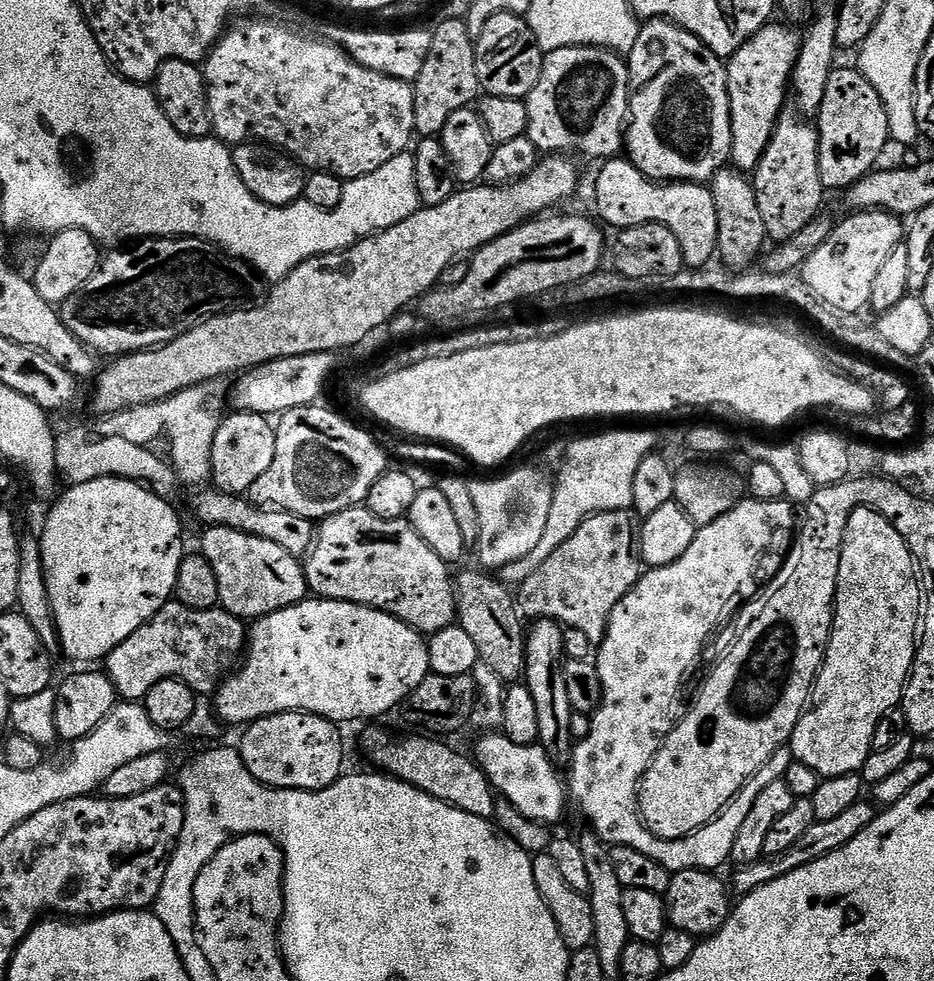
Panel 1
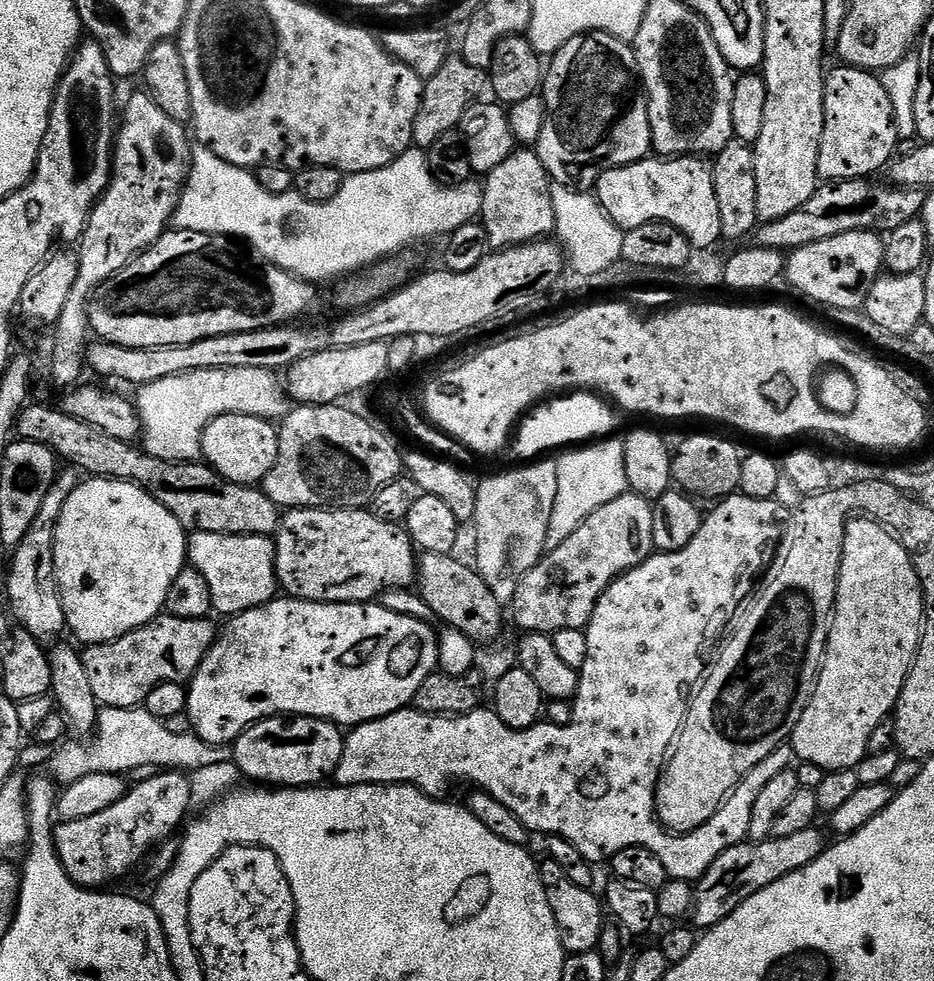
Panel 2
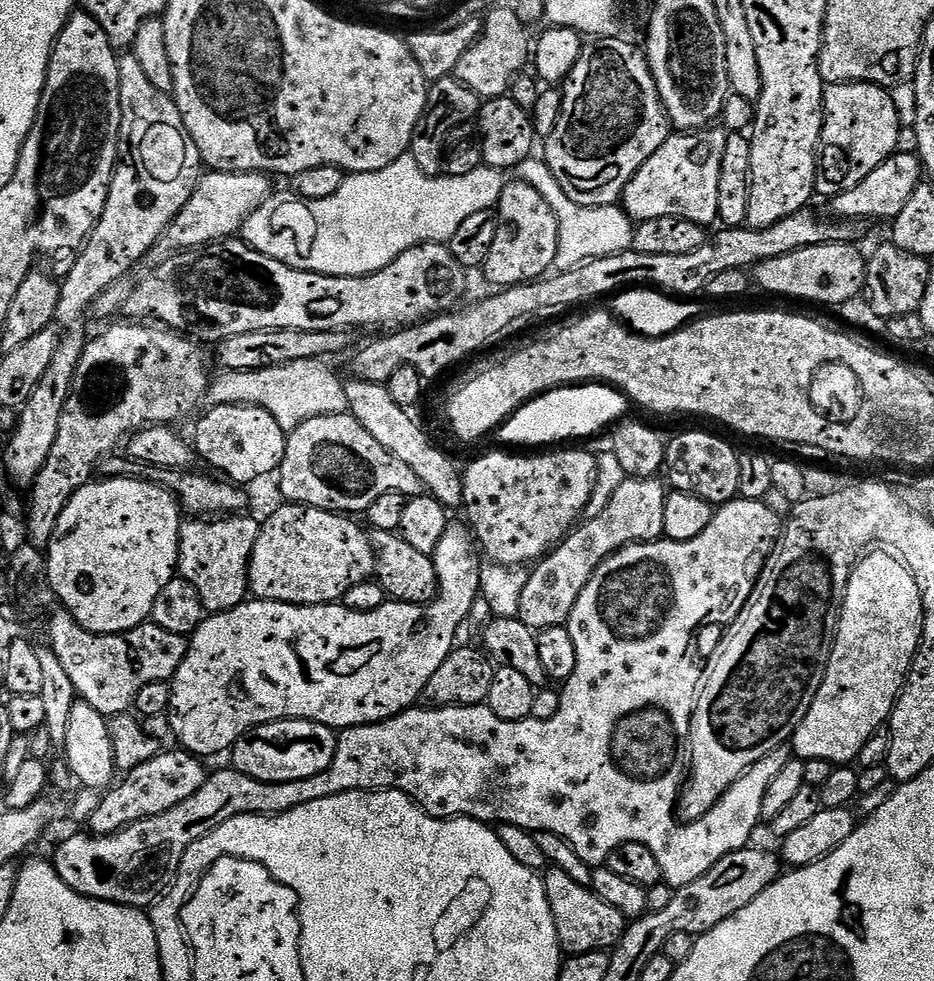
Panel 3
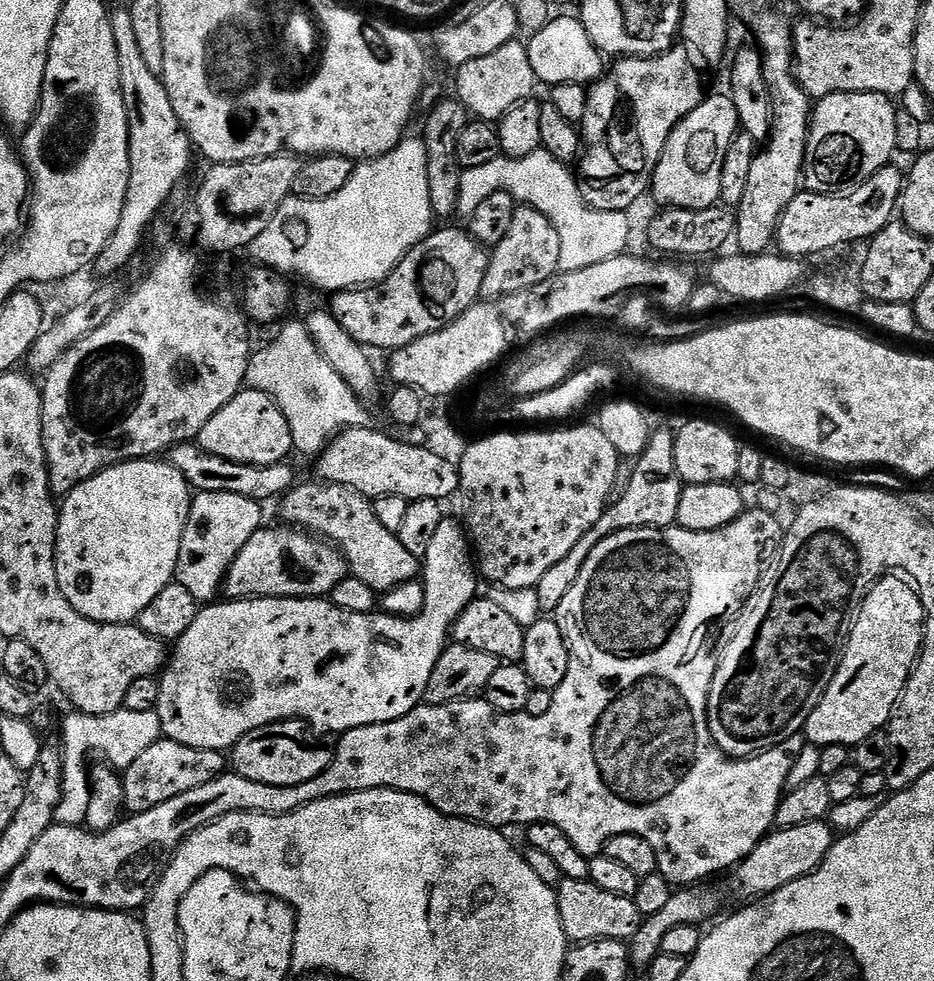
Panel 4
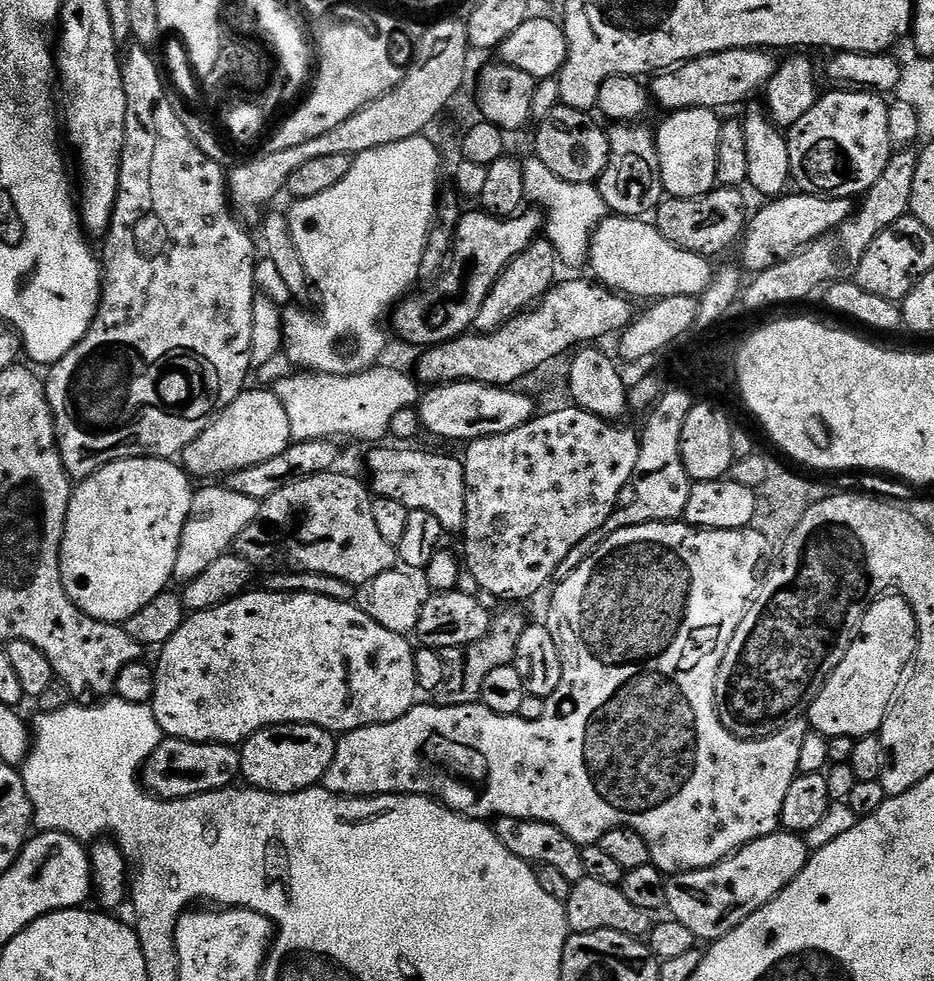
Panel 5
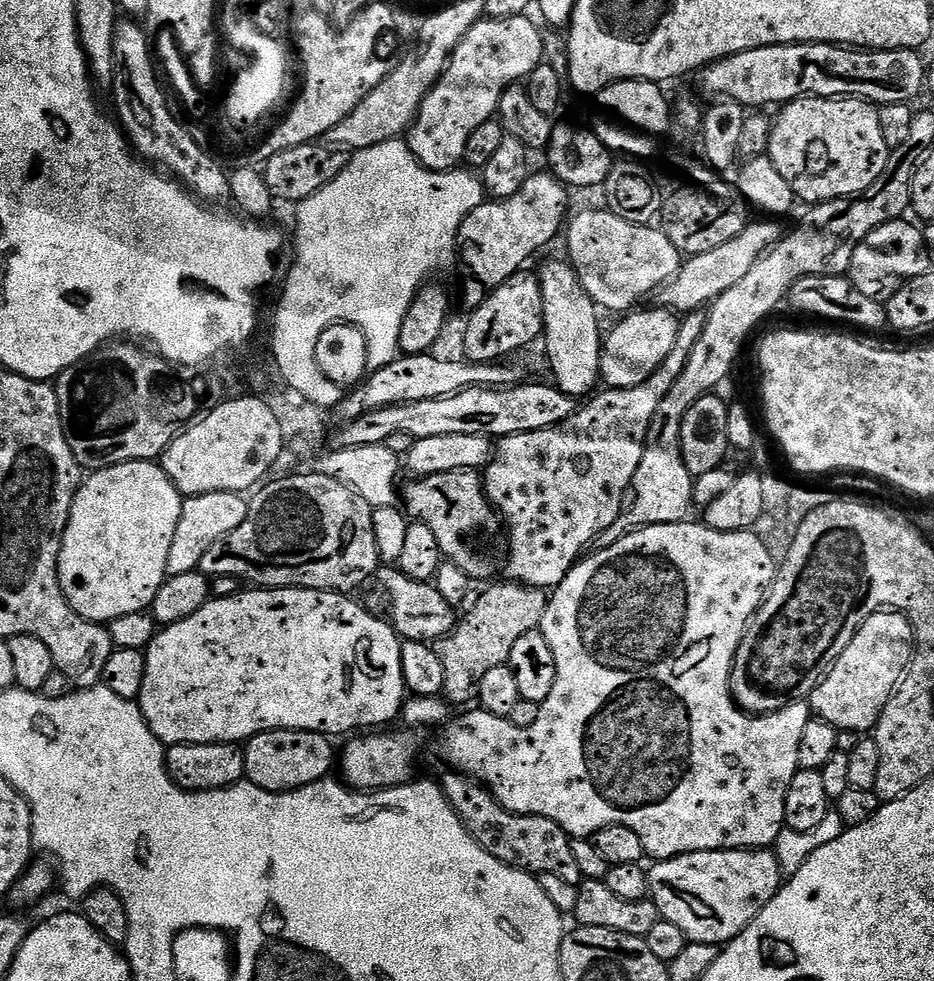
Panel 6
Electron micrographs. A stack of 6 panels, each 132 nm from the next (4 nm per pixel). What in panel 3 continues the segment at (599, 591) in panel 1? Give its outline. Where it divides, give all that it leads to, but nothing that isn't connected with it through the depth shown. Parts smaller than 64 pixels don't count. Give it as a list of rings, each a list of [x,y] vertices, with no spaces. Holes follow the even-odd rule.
[[[656,476],[625,478],[622,486],[614,490],[610,502],[606,502],[602,514],[588,516],[583,522],[577,523],[547,556],[528,572],[518,615],[521,622],[534,630],[567,625],[582,590],[586,590],[586,582],[590,582],[594,570],[598,570],[604,559],[628,544],[658,540],[664,536],[668,493],[665,481]]]

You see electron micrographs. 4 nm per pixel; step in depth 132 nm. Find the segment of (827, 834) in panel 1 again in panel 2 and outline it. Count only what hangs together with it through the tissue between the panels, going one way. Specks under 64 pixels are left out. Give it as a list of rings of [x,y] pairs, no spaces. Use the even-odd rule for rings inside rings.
[[[813,826],[790,834],[787,838],[735,844],[730,850],[723,852],[714,866],[710,866],[710,870],[706,870],[704,877],[695,885],[691,923],[700,930],[712,928],[734,914],[734,910],[738,910],[738,906],[742,906],[746,898],[758,894],[758,890],[766,890],[770,882],[778,882],[778,878],[786,878],[786,874],[794,874],[794,870],[810,866],[810,862],[818,859],[826,847],[826,839],[824,840],[818,829],[819,827]]]

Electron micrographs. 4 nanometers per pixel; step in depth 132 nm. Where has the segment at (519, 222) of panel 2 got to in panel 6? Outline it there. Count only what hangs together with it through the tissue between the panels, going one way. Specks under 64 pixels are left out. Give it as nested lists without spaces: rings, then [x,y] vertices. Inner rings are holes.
[[[535,271],[516,272],[502,286],[490,292],[482,306],[471,309],[468,325],[464,328],[463,355],[474,364],[503,361],[511,352],[524,348],[544,335],[544,303],[539,275]]]

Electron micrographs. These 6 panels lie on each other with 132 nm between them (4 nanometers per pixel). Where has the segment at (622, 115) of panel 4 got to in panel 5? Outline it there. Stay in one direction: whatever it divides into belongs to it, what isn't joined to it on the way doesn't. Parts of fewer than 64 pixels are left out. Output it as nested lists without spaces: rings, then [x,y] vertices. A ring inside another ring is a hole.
[[[735,48],[725,52],[714,52],[711,56],[699,56],[697,60],[690,60],[681,64],[675,70],[665,70],[655,77],[650,88],[650,96],[664,107],[664,110],[679,110],[682,108],[711,108],[721,110],[727,104],[740,104],[751,101],[752,96],[768,87],[770,78],[776,73],[778,67],[777,57],[759,48]],[[620,124],[617,128],[607,129],[609,140],[609,162],[598,179],[598,187],[602,198],[606,202],[609,213],[617,216],[634,216],[637,218],[647,217],[655,213],[660,207],[661,200],[665,199],[664,183],[660,177],[660,163],[656,153],[656,141],[653,133],[636,124]]]

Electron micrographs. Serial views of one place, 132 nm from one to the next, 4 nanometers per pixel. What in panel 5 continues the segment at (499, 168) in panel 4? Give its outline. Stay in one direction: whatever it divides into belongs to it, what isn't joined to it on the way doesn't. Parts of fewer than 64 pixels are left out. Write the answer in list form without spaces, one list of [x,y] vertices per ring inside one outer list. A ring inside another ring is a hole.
[[[535,158],[524,160],[525,201],[533,200],[535,207],[542,213],[546,225],[546,238],[556,247],[561,265],[568,268],[584,268],[588,263],[588,247],[592,241],[592,232],[601,222],[608,219],[610,213],[595,183],[579,184],[563,181],[550,172],[549,167]]]

